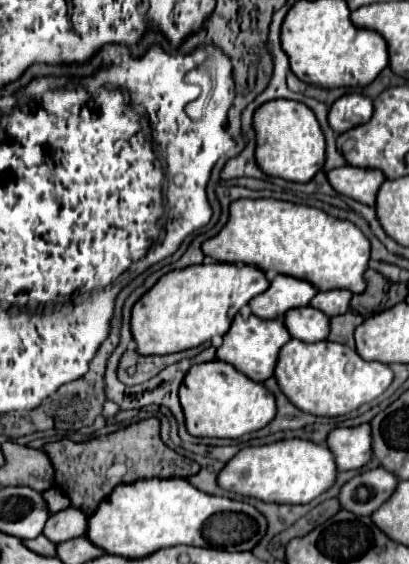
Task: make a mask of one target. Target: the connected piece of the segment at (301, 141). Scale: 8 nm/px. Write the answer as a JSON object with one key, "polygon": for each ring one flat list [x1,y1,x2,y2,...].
{"polygon":[[287,99,263,103,253,115,253,129,257,141,255,159,265,175,281,177,285,181,295,183,307,183,313,179,317,171,321,171,325,139,323,133,319,131,315,115,309,111,309,107,303,107,303,103]]}

